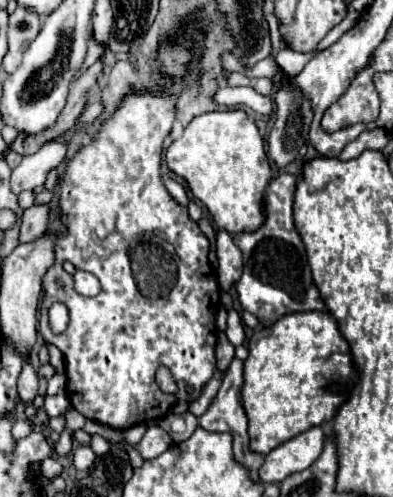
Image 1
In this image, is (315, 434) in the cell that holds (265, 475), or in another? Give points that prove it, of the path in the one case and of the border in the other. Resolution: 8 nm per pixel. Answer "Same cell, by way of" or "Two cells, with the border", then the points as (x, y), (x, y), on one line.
Same cell, by way of (273, 470), (305, 462)

